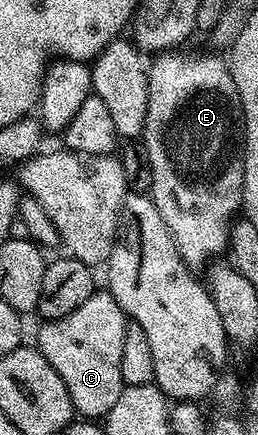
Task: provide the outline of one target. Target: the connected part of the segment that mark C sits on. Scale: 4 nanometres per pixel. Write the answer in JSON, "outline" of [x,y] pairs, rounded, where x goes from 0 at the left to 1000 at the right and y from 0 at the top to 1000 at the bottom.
{"outline":[[[372,669],[298,706],[298,715],[267,715],[217,738],[167,738],[151,756],[151,786],[143,800],[174,825],[236,862],[236,880],[252,880],[252,899],[267,899],[267,917],[283,926],[295,952],[322,963],[399,963],[415,947],[453,926],[477,897],[477,874],[469,871],[469,795],[484,789],[484,752],[500,731],[481,720],[477,708],[438,687],[426,669]]]}

